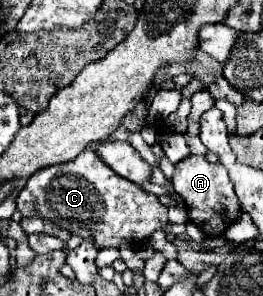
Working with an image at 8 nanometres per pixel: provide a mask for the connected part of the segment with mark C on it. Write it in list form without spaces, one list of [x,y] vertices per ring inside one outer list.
[[[84,149],[70,163],[52,165],[34,173],[20,191],[16,203],[22,217],[38,215],[72,235],[92,239],[98,249],[120,249],[124,241],[138,245],[150,239],[154,231],[168,225],[168,209],[158,201],[158,197],[126,179],[120,179],[120,175],[116,175],[92,149]]]

